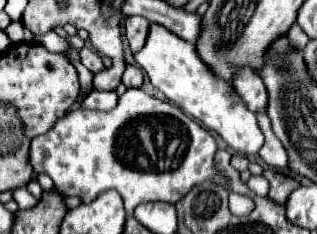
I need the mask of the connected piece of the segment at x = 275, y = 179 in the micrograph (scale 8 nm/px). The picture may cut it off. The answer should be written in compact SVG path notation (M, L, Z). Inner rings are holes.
M265 167L263 177L269 181L269 199L277 205L283 205L287 201L289 193L299 187L297 181L293 181L291 177L287 177L275 169L269 169L269 167Z

